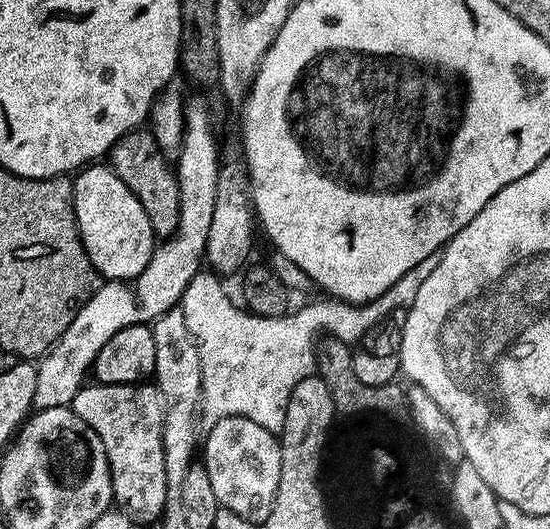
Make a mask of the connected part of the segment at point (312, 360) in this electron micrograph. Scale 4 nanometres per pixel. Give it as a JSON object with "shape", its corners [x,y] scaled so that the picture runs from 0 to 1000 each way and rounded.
{"shape":[[[796,482],[771,486],[756,509],[742,509],[735,524],[673,573],[609,567],[607,580],[585,580],[578,595],[538,584],[509,601],[480,601],[436,577],[435,582],[415,561],[391,514],[364,510],[336,543],[324,575],[364,675],[362,809],[376,819],[404,792],[429,786],[455,792],[500,822],[511,820],[531,735],[576,703],[575,660],[582,635],[604,635],[635,652],[653,647],[667,624],[713,590],[744,586],[756,569],[758,548],[795,499]]]}

